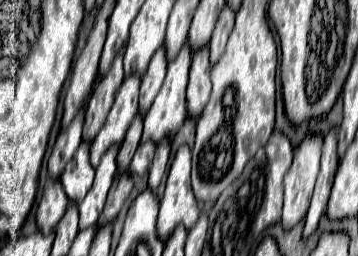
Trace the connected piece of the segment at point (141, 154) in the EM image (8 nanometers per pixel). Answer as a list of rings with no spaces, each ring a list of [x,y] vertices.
[[[147,141],[147,143],[141,143],[133,161],[131,161],[131,167],[129,167],[129,173],[133,177],[137,175],[145,175],[149,171],[149,165],[153,161],[153,153],[155,153],[155,143]]]

